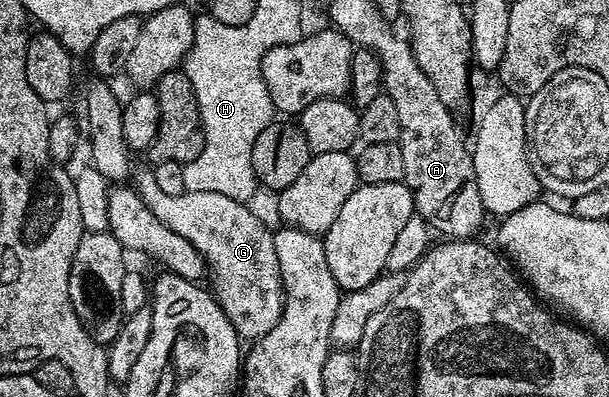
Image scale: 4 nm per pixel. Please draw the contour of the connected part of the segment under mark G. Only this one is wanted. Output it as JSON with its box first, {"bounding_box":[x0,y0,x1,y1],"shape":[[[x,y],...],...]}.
{"bounding_box":[135,169,285,341],"shape":[[[146,169],[137,175],[135,190],[141,199],[159,217],[159,221],[179,237],[187,237],[191,245],[205,258],[208,274],[213,275],[213,287],[211,294],[218,305],[227,313],[227,321],[237,330],[238,336],[245,341],[262,339],[279,321],[285,304],[285,290],[279,273],[279,257],[275,257],[275,241],[273,231],[265,228],[265,223],[242,200],[223,197],[223,193],[195,193],[185,190],[182,195],[163,193],[159,185],[155,185],[155,177],[152,170]]]}

